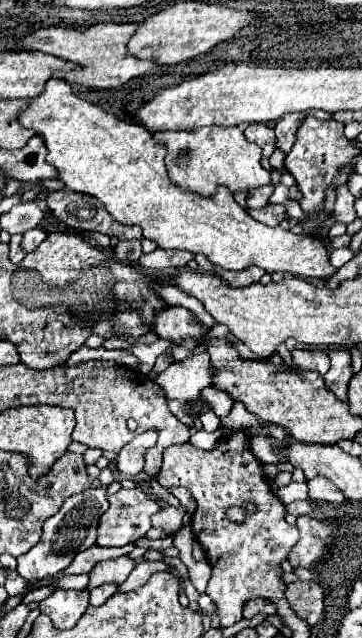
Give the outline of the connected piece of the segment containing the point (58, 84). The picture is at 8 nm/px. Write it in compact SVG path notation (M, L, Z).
M49 79L45 91L39 97L31 99L29 107L21 111L19 123L43 135L49 149L47 161L59 171L59 179L67 185L67 189L97 197L117 223L139 225L143 229L143 237L155 241L161 249L185 249L189 253L203 253L213 265L233 271L257 265L267 273L301 273L313 279L329 279L337 273L337 269L329 263L329 253L319 237L295 235L279 225L267 227L255 221L241 205L235 203L227 187L219 187L215 197L199 197L175 187L169 181L163 163L166 147L155 143L153 135L145 127L135 121L117 119L111 113L105 113L101 107L75 97L71 87L61 79Z

